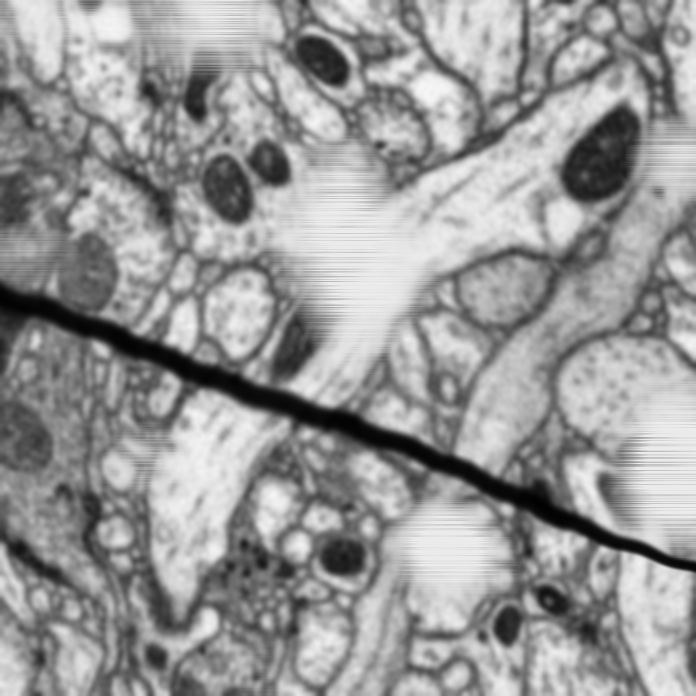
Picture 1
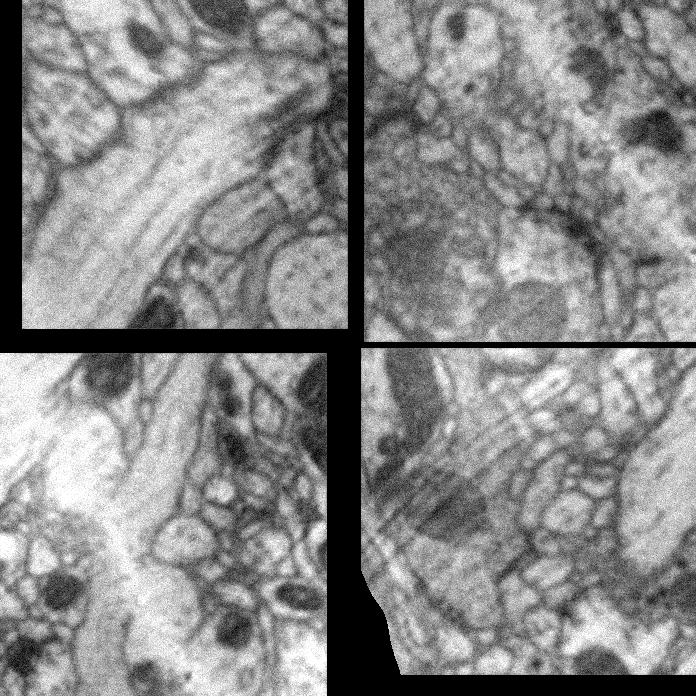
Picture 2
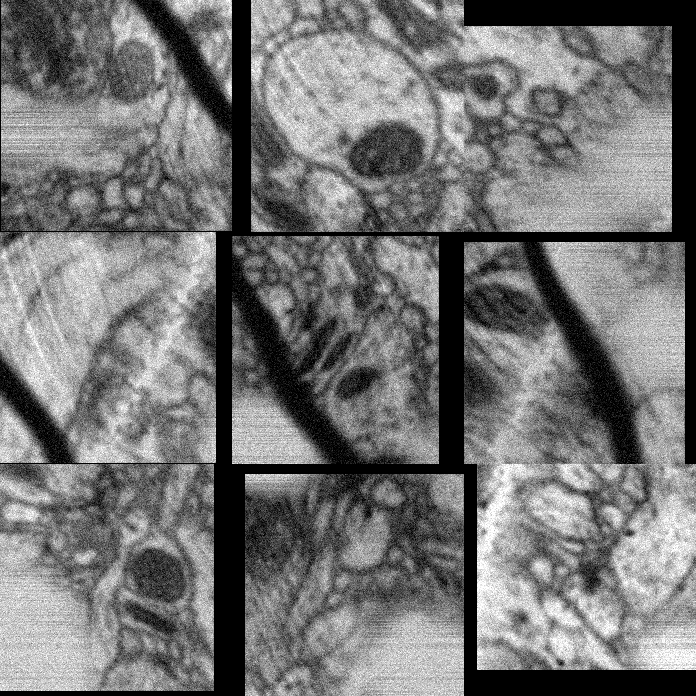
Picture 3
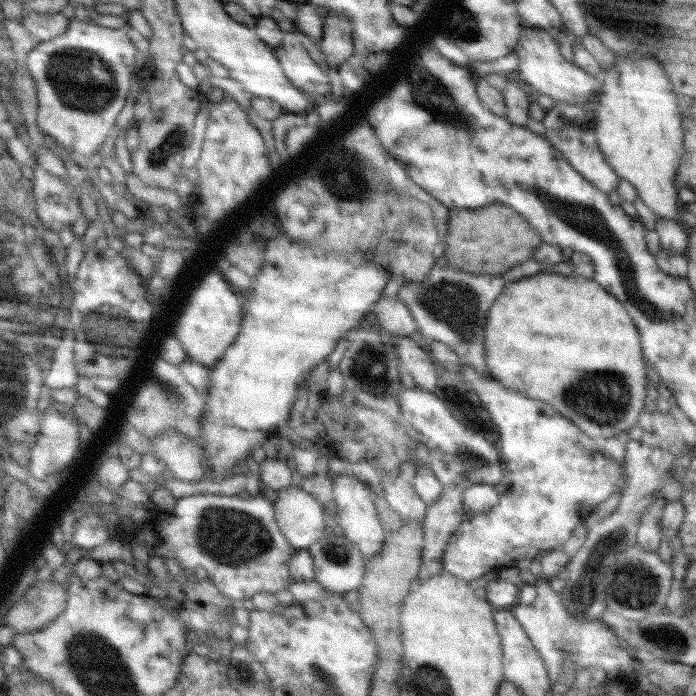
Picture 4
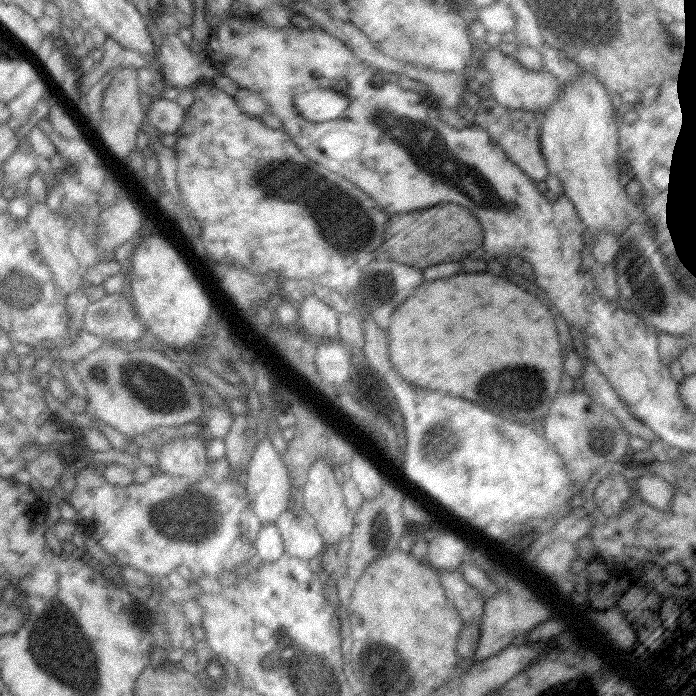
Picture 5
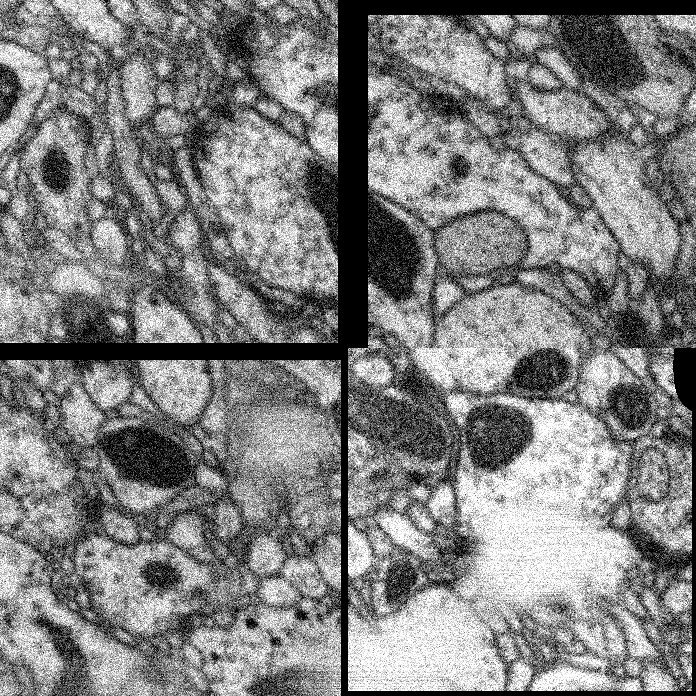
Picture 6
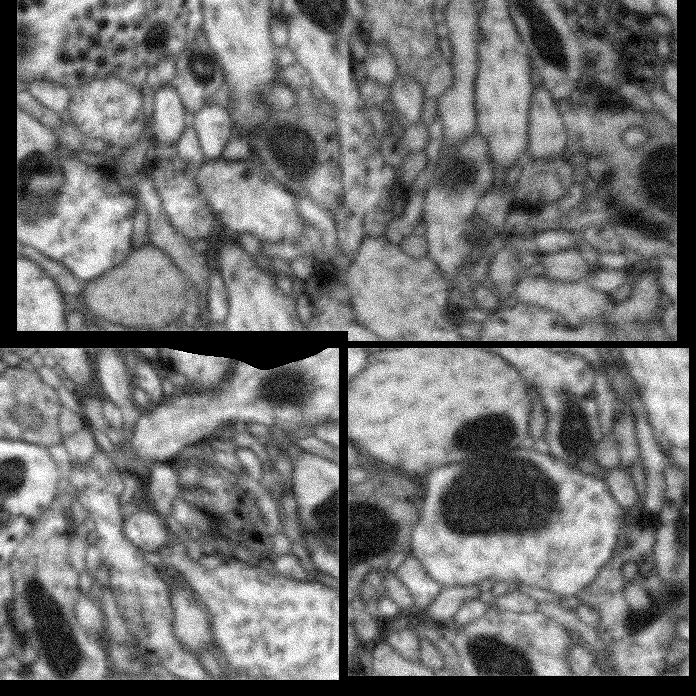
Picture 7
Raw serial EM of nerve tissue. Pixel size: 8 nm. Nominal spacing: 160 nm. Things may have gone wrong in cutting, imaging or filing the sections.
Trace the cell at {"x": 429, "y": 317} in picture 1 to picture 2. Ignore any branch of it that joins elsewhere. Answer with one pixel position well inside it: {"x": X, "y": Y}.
{"x": 202, "y": 320}

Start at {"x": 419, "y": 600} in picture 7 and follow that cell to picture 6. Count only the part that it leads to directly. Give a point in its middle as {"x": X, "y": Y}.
{"x": 441, "y": 506}

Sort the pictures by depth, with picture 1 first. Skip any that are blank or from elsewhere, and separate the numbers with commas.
1, 2, 3, 4, 5, 6, 7

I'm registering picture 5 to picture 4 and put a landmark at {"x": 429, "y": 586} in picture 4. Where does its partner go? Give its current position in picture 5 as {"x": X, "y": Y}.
{"x": 377, "y": 551}

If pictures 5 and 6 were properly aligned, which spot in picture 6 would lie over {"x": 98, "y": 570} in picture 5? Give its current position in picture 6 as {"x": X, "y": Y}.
{"x": 113, "y": 628}

